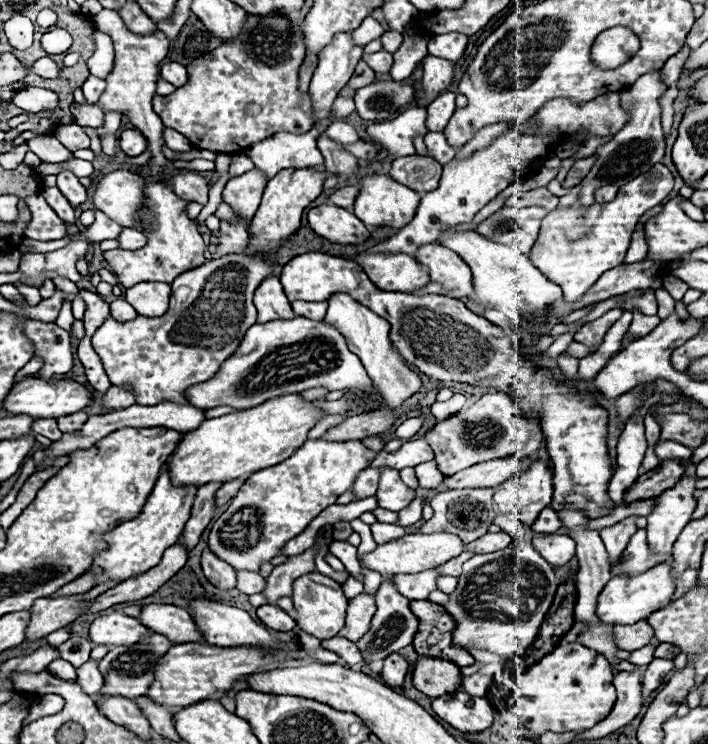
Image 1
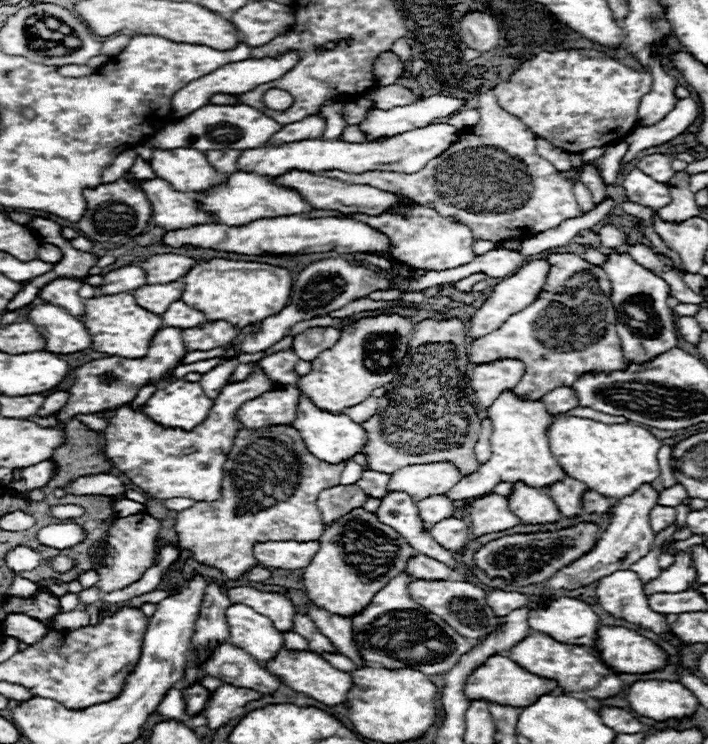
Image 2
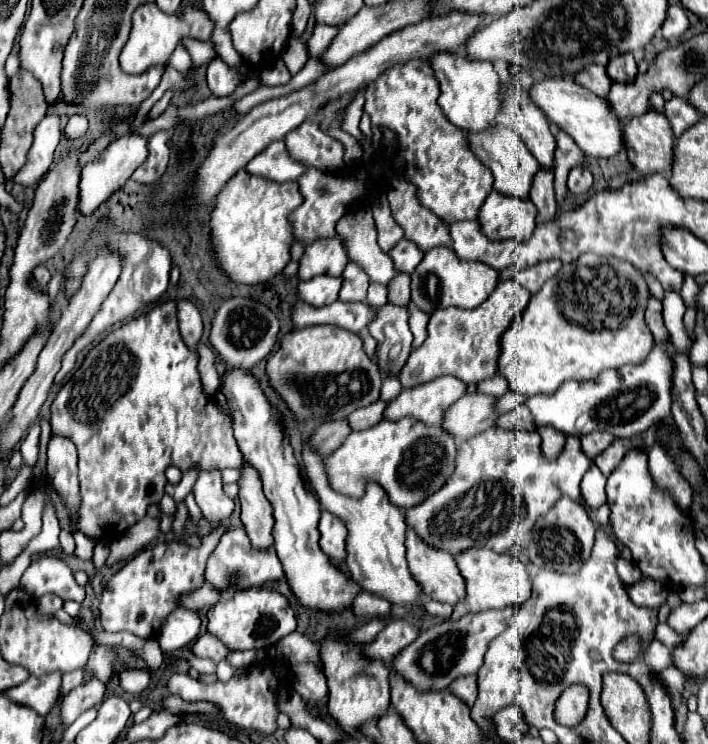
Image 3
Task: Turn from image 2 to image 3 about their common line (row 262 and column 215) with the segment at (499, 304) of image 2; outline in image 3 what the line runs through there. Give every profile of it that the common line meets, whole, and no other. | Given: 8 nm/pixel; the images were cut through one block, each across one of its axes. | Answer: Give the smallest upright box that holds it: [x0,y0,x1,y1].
[100,526,226,638]

